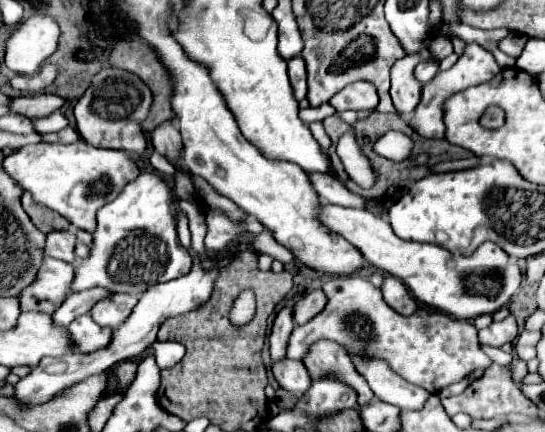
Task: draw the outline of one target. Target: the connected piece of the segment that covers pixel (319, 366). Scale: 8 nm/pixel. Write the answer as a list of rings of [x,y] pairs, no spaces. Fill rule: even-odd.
[[[334,341],[312,343],[312,349],[308,349],[302,363],[306,365],[312,379],[334,377],[334,373],[336,373],[336,377],[340,377],[344,383],[348,383],[352,389],[356,389],[360,405],[374,399],[374,393],[370,391],[366,379],[360,373],[356,373],[348,353],[344,353],[344,349],[340,349],[340,345],[336,345]]]

